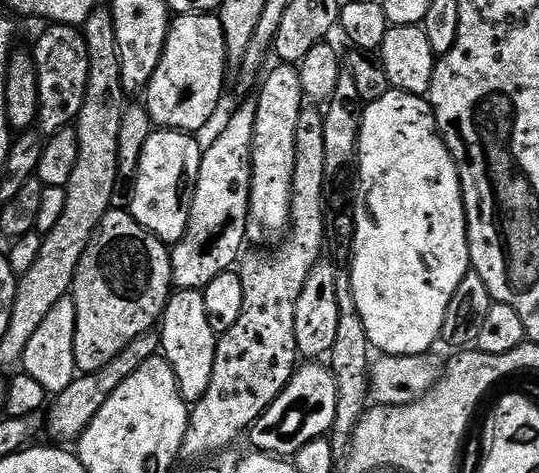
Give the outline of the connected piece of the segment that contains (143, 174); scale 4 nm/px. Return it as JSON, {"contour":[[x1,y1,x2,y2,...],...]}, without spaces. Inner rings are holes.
{"contour":[[153,131,140,154,137,177,130,197,130,213,139,224,166,244,176,244,184,236,198,180,203,146,186,131]]}

